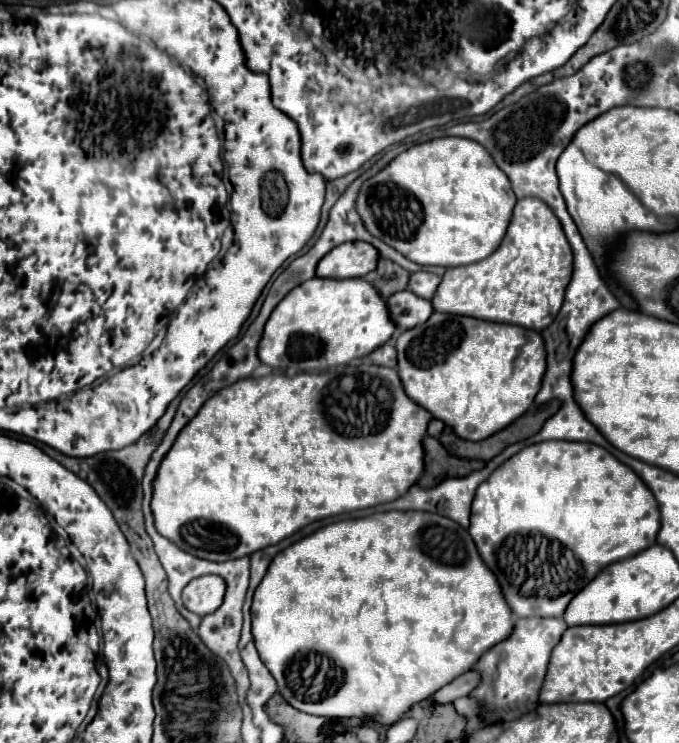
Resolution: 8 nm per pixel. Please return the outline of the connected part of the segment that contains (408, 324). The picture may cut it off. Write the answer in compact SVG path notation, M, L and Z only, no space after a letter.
M412 291L394 293L386 303L390 319L398 329L412 329L414 325L424 323L432 313L430 301L416 297Z

